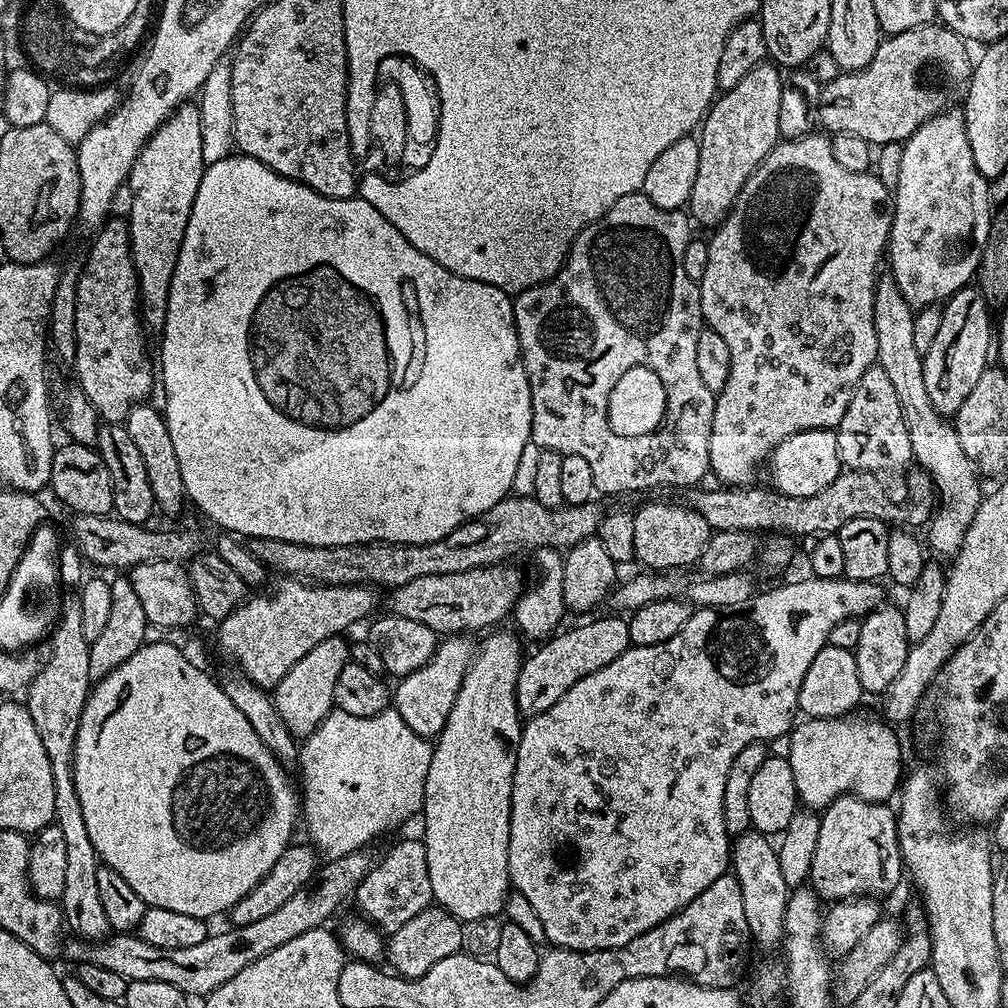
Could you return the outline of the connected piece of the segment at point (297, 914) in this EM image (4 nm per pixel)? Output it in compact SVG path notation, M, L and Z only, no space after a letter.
M363 850L321 863L310 878L310 882L306 882L302 890L297 890L284 905L278 906L278 910L273 910L270 914L266 914L266 918L261 918L258 922L250 922L241 928L232 926L229 927L229 932L220 932L217 936L216 933L209 934L202 942L198 942L198 946L163 948L162 946L150 946L150 942L146 942L138 934L112 934L95 942L83 941L79 938L71 938L70 941L67 939L62 946L62 956L65 956L72 964L86 963L106 966L106 970L114 970L114 974L122 974L122 978L129 982L133 980L170 982L170 986L178 986L178 990L182 990L189 998L195 998L195 996L207 998L211 992L218 990L218 986L222 986L222 982L230 982L234 974L246 970L250 962L258 962L262 954L270 954L270 950L278 950L278 946L290 942L290 938L298 938L298 934L306 934L306 930L325 927L329 923L328 919L339 910L340 903L347 896L348 899L355 897L358 886L372 868L373 857L370 858L367 854L368 852Z

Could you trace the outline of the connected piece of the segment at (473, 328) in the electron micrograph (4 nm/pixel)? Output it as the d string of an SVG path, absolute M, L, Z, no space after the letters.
M233 154L218 162L207 165L198 186L198 198L190 210L190 222L186 222L186 234L182 238L182 250L178 254L178 266L170 282L170 294L166 306L164 330L159 337L160 360L158 356L158 376L164 379L164 421L170 430L170 442L174 442L174 454L178 454L178 466L182 470L182 482L187 499L192 500L228 534L240 538L278 538L282 542L298 542L306 546L346 546L358 542L394 542L395 544L425 544L446 538L457 526L466 520L480 516L490 510L512 492L514 470L518 470L518 458L532 439L532 407L530 406L530 382L522 362L518 346L518 334L514 326L513 297L498 286L462 278L446 270L434 258L422 254L392 225L370 202L361 200L359 195L350 198L330 198L318 194L310 186L297 180L286 178L270 166L243 154Z

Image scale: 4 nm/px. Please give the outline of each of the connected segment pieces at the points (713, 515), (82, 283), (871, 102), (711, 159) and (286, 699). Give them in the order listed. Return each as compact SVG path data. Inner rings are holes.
M851 470L841 471L838 478L834 478L834 482L830 482L830 486L826 486L826 490L822 490L818 494L810 494L806 498L794 498L787 496L781 492L773 490L771 487L765 486L764 489L756 488L757 486L715 486L716 488L704 488L705 486L693 486L683 489L682 500L688 507L693 508L695 512L702 514L702 518L706 518L706 522L712 527L713 532L729 532L730 530L746 530L747 532L754 532L762 534L762 531L767 534L787 534L792 538L799 538L801 536L815 536L819 537L821 534L835 534L839 532L842 526L846 526L846 522L850 522L850 518L878 518L882 521L887 521L888 517L888 488L883 484L881 477L874 472L854 472Z
M109 219L95 233L96 241L87 249L88 261L82 278L76 283L78 314L76 315L76 367L75 383L90 398L94 410L105 424L123 424L136 404L143 404L152 392L154 360L148 357L148 344L144 341L146 329L138 311L140 288L136 284L136 267L128 243L128 225L123 219Z
M941 24L924 25L885 37L869 66L857 72L840 72L833 81L821 87L816 111L819 127L828 134L858 134L858 138L866 138L866 142L873 146L908 140L922 122L945 111L967 92L974 67L973 57L968 57L968 48L969 45L960 36Z
M775 63L754 66L738 86L721 91L698 128L698 178L686 208L700 224L721 224L734 206L742 186L773 148L781 143L778 109L782 103L782 72Z
M338 635L318 642L314 650L309 650L300 661L290 666L290 670L286 670L286 678L282 678L282 682L278 682L278 686L271 693L278 714L282 714L282 722L286 722L293 736L308 737L332 713L338 674L350 661L350 644L344 639L343 635Z

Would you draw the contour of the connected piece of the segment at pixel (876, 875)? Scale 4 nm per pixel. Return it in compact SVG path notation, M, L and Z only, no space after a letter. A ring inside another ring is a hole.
M842 795L823 809L820 816L818 842L814 846L812 859L811 887L817 896L828 902L851 900L857 896L881 898L896 888L902 876L900 843L896 833L896 812L888 809L887 803L875 804L857 796Z

